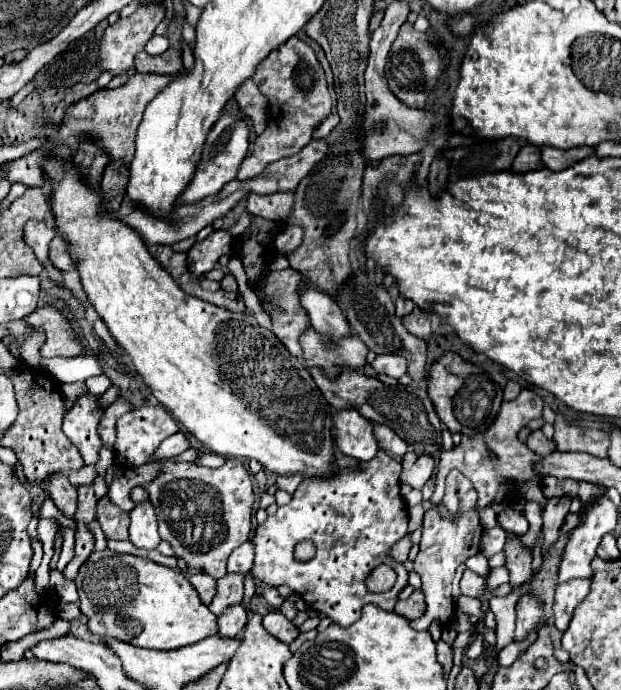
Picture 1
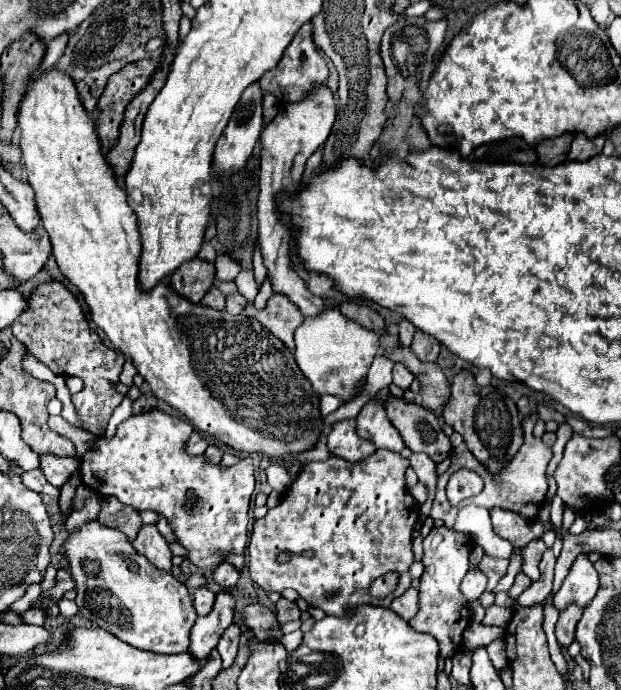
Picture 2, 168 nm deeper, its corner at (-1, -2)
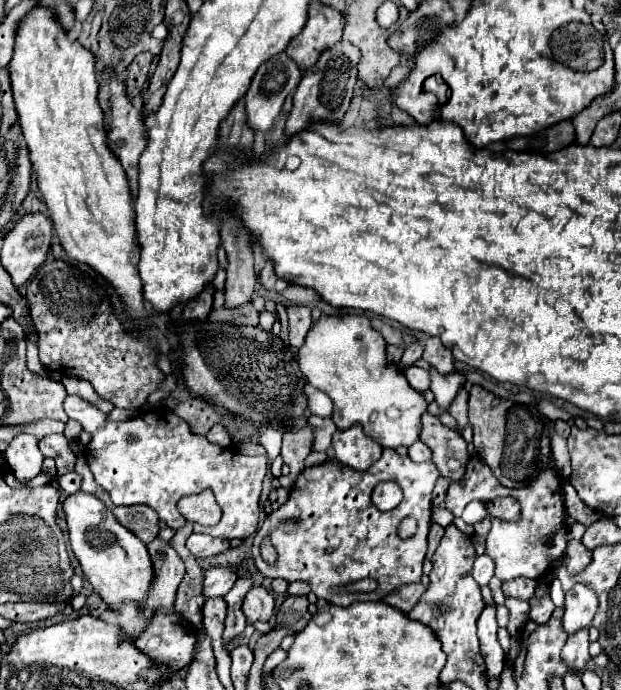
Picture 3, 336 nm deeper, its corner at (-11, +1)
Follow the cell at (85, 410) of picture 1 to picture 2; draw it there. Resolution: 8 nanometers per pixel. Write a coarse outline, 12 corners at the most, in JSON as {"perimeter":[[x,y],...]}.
{"perimeter":[[57,281],[11,325],[53,373],[77,375],[79,425],[103,435],[123,359]]}

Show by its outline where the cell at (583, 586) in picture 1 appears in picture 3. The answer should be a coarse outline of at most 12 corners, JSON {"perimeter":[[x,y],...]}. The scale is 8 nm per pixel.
{"perimeter":[[587,630],[567,638],[561,660],[583,672],[591,660]]}

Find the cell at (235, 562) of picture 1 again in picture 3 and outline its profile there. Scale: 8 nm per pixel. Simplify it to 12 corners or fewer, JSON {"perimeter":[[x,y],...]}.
{"perimeter":[[209,568],[203,578],[205,598],[223,598],[237,574]]}

